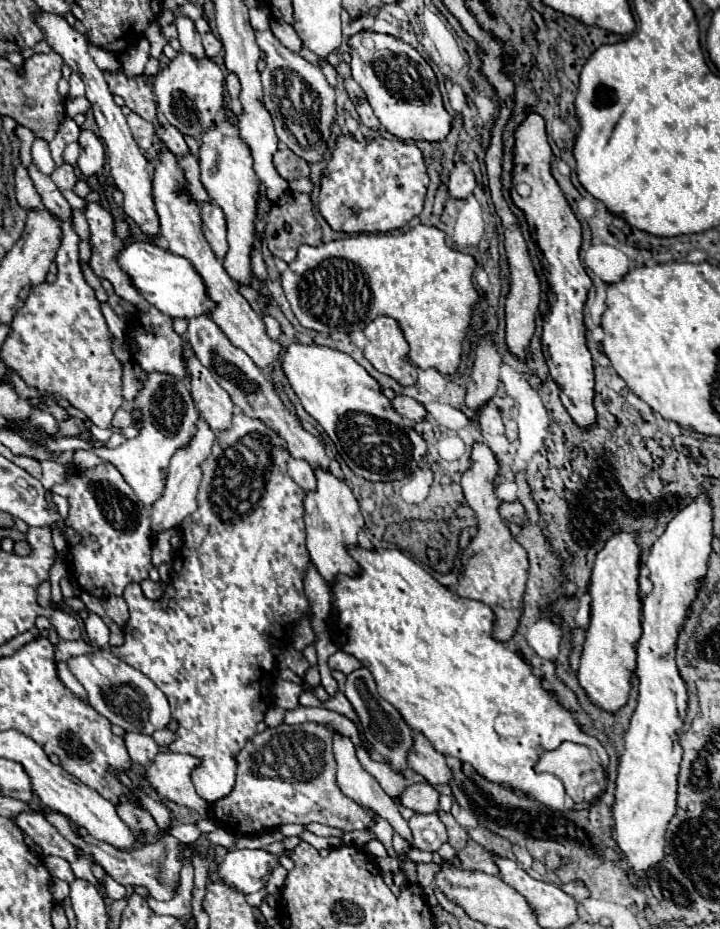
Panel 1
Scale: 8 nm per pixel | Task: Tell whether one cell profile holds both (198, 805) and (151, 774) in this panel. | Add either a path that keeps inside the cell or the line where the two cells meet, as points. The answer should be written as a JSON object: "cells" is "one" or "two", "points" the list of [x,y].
{"cells":"one","points":[[184,789]]}

